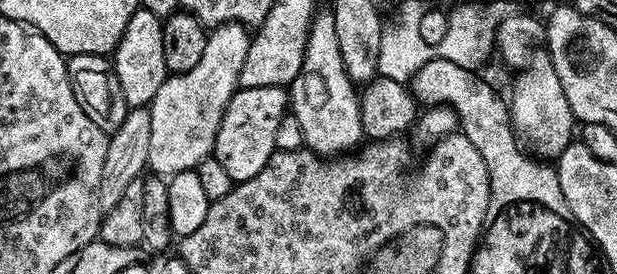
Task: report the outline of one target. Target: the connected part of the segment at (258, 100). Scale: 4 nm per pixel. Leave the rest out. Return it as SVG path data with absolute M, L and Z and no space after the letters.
M260 86L259 88L239 87L224 110L224 118L220 122L220 130L216 130L213 156L220 166L228 170L234 181L256 178L260 170L275 152L276 129L280 126L280 118L288 115L288 92L285 87Z

